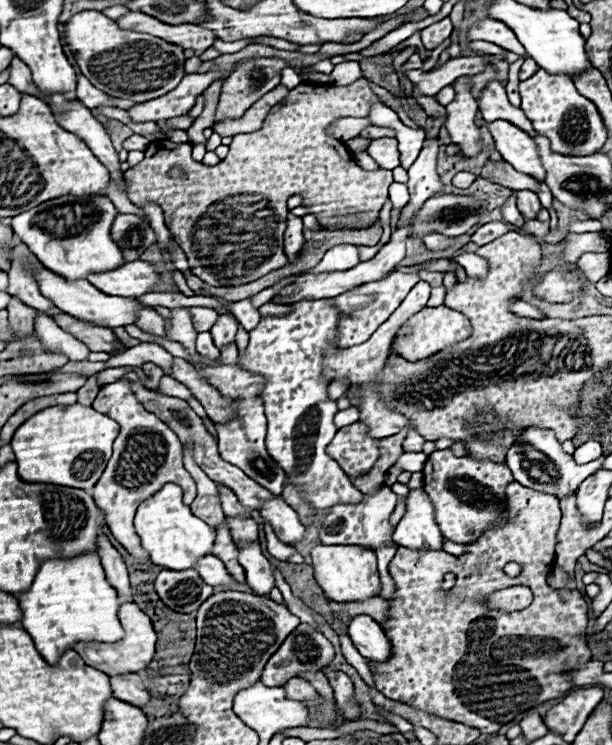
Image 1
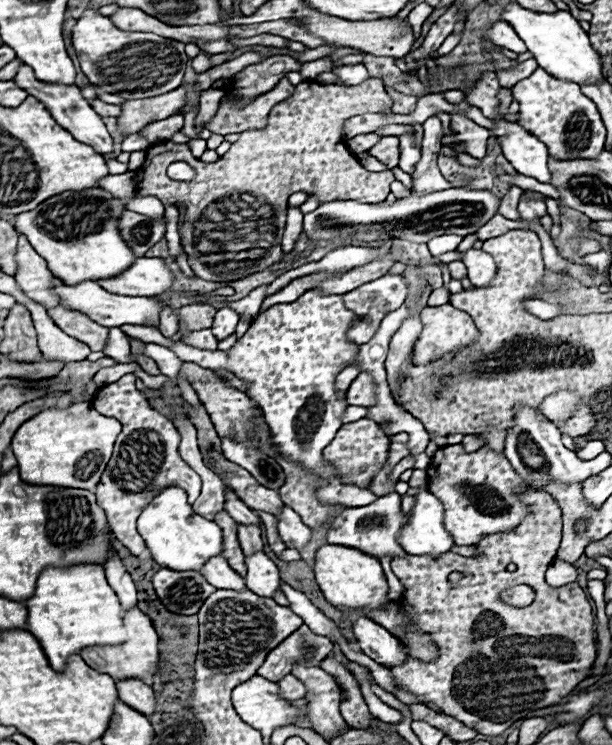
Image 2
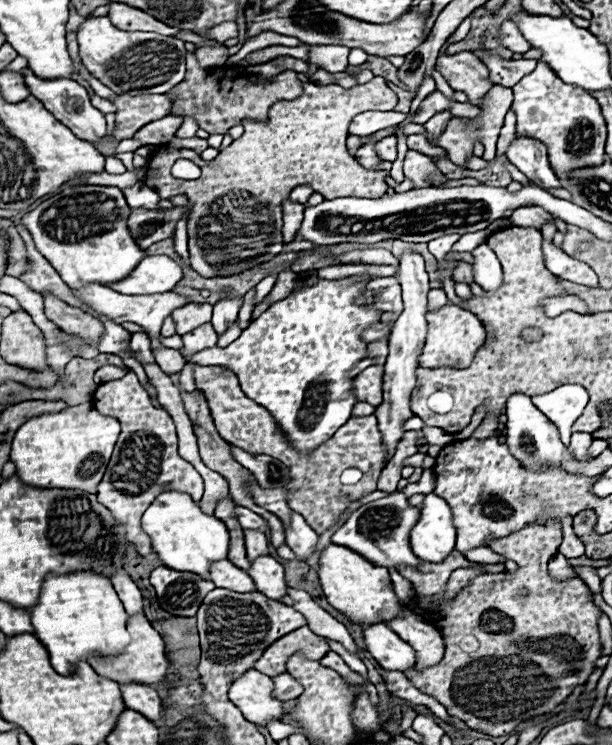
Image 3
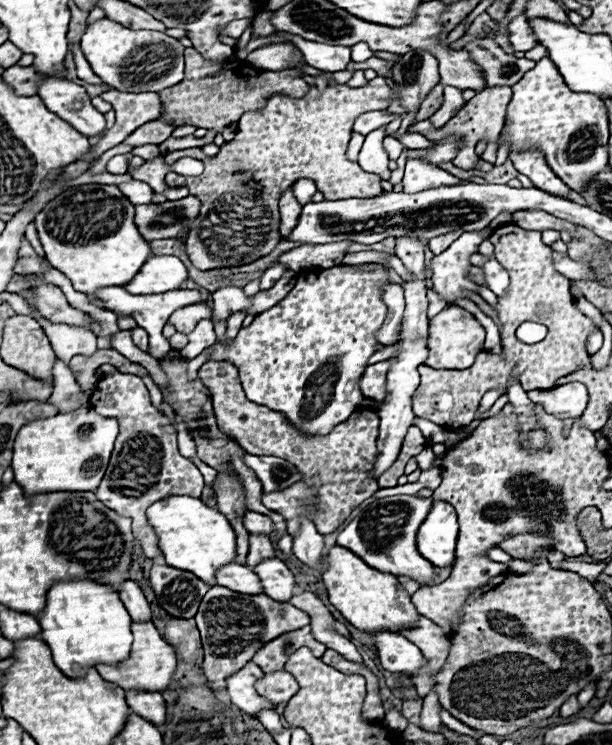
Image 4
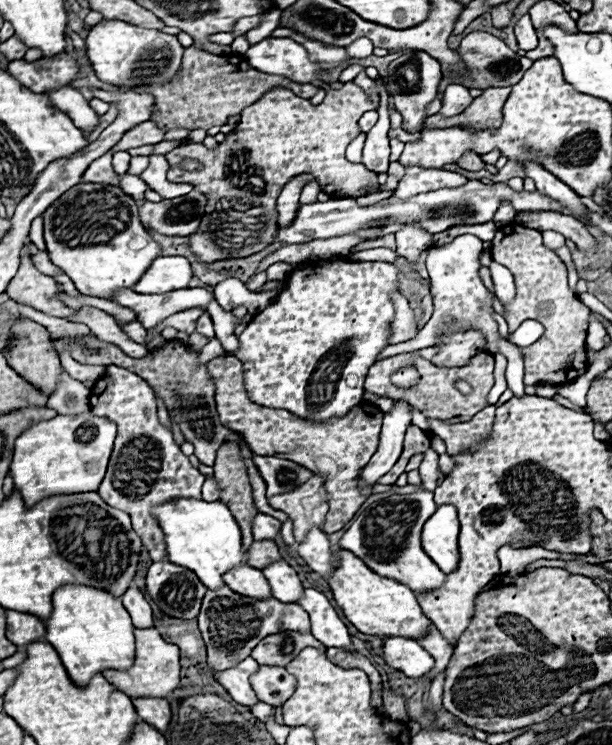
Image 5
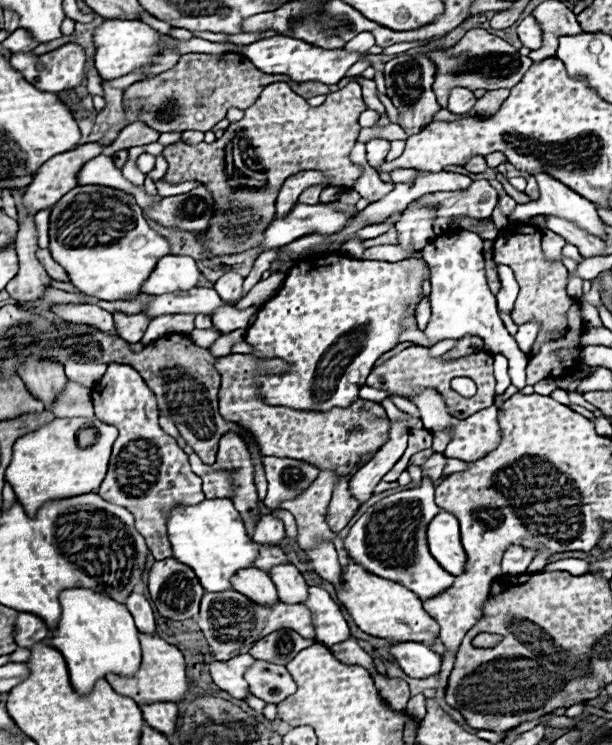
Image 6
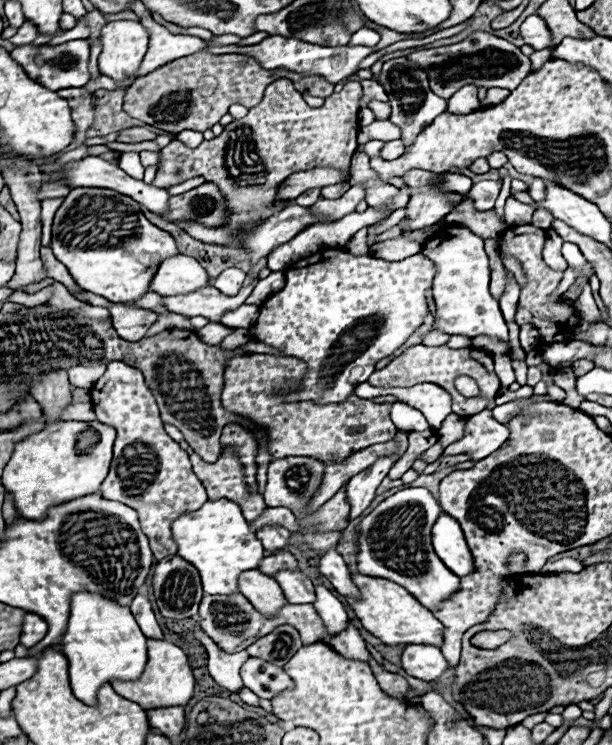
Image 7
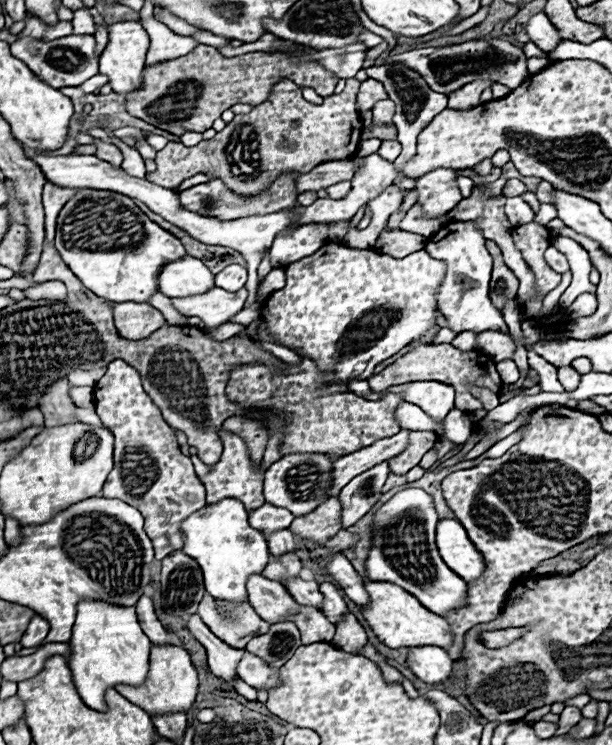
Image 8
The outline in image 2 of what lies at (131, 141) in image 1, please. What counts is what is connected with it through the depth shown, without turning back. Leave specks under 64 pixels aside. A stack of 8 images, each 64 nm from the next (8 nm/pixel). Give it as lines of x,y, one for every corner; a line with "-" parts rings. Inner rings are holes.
139,133
132,134
126,137
121,143
122,151
126,152
134,152
147,150
150,147
150,143
143,137
139,135

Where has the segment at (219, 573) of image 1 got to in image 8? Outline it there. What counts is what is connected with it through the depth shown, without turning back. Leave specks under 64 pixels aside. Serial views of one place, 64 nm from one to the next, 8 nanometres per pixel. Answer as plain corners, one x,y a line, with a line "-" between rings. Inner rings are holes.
262,574
248,576
246,592
254,610
260,614
262,620
270,624
288,620
290,612
298,608
298,604
290,598
288,590
280,582
264,578

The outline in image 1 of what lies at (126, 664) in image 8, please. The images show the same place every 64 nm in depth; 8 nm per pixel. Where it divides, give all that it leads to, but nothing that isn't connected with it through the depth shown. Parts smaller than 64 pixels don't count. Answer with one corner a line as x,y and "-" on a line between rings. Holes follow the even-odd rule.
96,552
42,562
30,590
18,594
16,600
22,610
22,628
50,664
56,664
64,650
76,642
118,642
124,638
118,622
116,590
108,584

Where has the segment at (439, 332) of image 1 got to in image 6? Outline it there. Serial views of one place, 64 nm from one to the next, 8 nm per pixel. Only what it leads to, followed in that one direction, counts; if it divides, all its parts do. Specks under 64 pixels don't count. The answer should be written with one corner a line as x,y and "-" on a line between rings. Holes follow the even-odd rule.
464,336
456,342
456,346
446,356
448,358
462,358
462,356
468,356
472,352
482,350
482,346
484,346
484,342
478,336

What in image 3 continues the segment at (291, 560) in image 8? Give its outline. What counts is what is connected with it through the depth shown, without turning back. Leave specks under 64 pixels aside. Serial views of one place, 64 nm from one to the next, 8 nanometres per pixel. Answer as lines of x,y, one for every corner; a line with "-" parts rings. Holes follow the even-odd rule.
244,530
244,544
250,562
258,558
258,554
268,554
268,538
260,530

